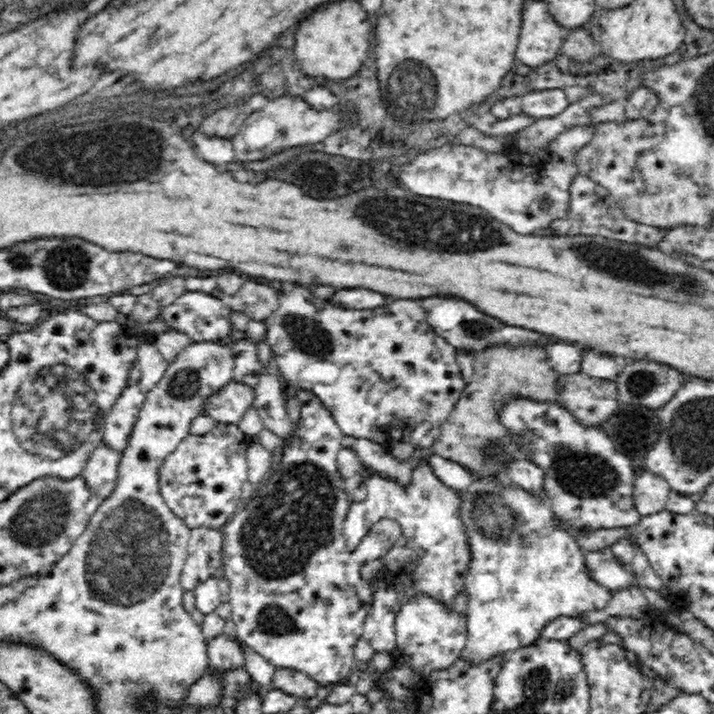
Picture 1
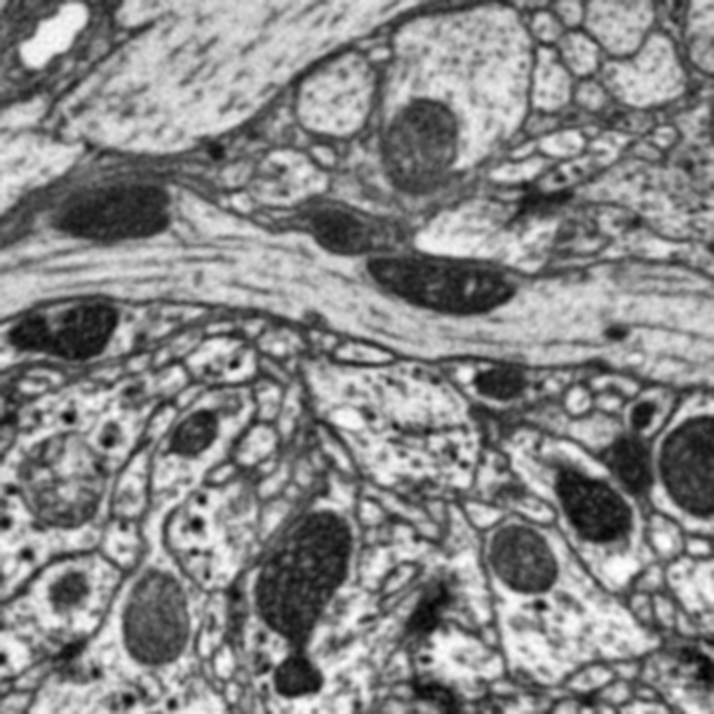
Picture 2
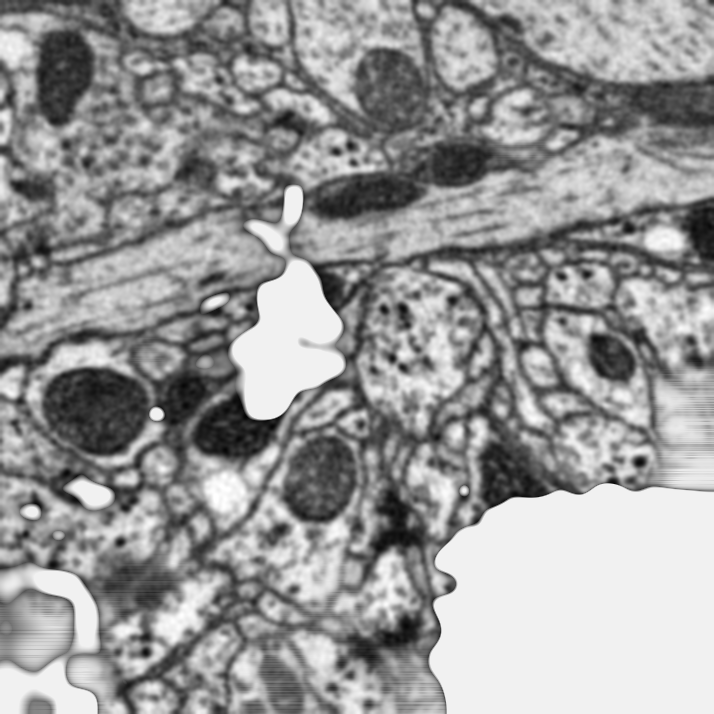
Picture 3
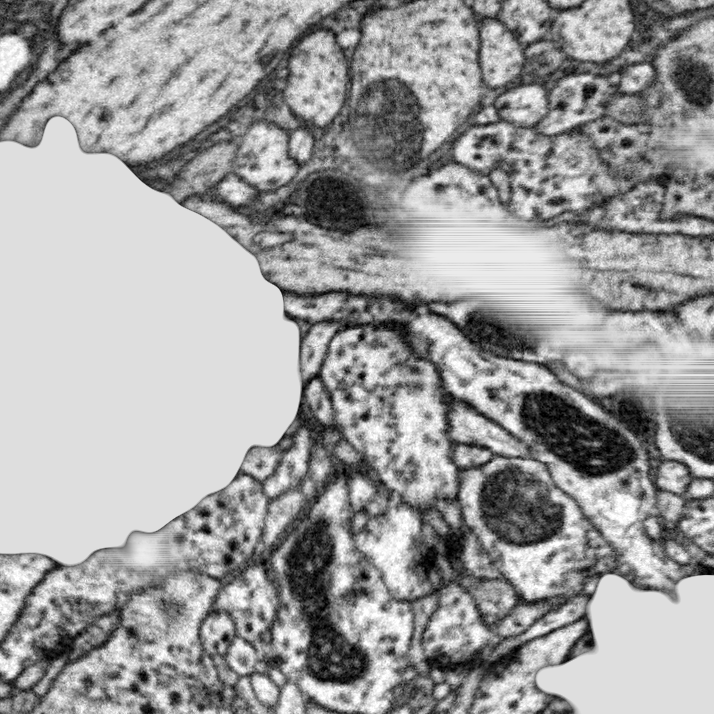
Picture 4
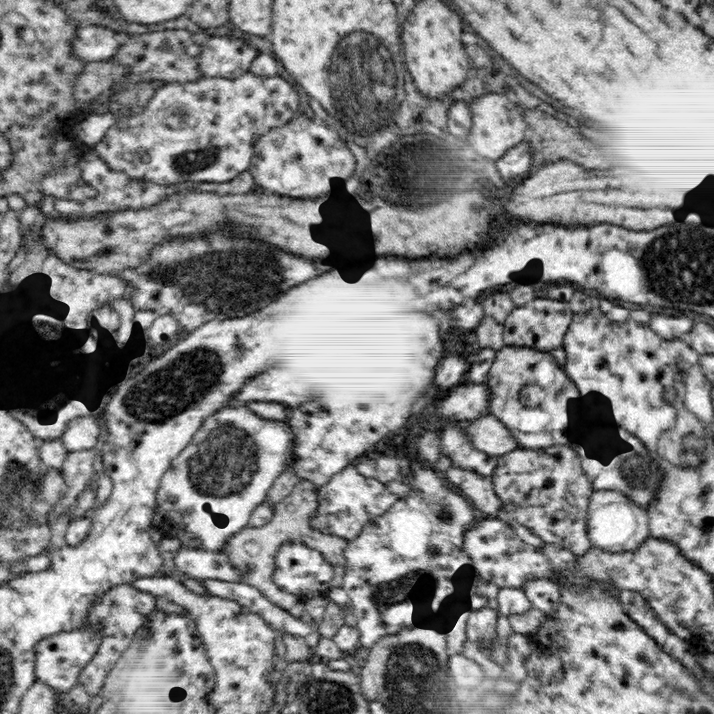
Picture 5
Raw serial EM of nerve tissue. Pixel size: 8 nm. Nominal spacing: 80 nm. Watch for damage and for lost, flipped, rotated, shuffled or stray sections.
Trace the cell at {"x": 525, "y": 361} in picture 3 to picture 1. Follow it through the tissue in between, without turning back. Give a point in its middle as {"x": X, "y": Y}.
{"x": 234, "y": 402}

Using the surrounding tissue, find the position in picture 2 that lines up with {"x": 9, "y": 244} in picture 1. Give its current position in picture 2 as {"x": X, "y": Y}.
{"x": 29, "y": 316}

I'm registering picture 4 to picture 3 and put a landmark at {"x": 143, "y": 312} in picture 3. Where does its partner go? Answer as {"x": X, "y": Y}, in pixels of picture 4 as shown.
{"x": 650, "y": 301}

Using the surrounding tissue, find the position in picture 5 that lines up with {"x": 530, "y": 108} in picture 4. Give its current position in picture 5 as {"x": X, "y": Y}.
{"x": 223, "y": 59}

